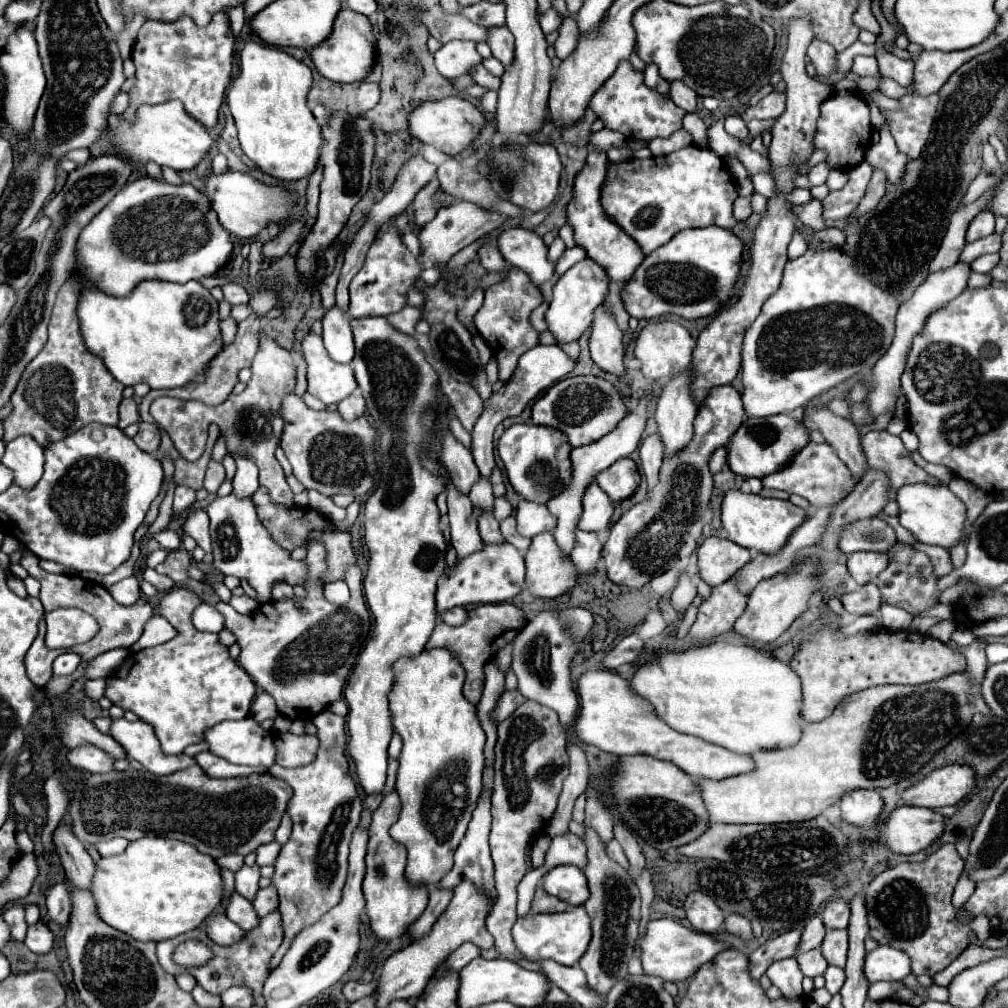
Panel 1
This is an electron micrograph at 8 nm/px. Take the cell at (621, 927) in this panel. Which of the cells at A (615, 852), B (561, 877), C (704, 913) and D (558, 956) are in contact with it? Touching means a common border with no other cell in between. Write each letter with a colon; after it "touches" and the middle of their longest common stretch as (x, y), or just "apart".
A: touches (612, 859)
B: touches (588, 887)
C: apart
D: touches (591, 932)

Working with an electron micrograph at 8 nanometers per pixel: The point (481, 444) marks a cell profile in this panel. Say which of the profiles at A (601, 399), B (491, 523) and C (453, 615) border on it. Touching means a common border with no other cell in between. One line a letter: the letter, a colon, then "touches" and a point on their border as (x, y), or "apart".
A: touches (551, 386)
B: apart
C: apart

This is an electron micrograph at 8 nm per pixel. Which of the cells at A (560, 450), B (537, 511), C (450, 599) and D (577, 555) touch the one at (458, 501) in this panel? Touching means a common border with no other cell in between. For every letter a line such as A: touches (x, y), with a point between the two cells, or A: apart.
A: apart
B: apart
C: touches (472, 553)
D: apart

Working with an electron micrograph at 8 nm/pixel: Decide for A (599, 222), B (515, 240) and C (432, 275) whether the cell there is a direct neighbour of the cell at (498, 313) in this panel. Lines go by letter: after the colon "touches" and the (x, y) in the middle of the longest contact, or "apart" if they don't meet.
A: apart
B: touches (531, 279)
C: apart

